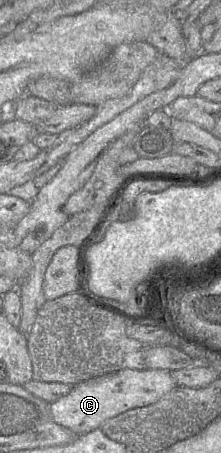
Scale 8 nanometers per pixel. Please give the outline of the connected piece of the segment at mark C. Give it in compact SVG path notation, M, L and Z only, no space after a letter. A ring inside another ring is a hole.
M121 369L73 385L70 393L49 404L50 413L57 424L81 435L127 410L155 403L175 386L171 371L166 369Z

